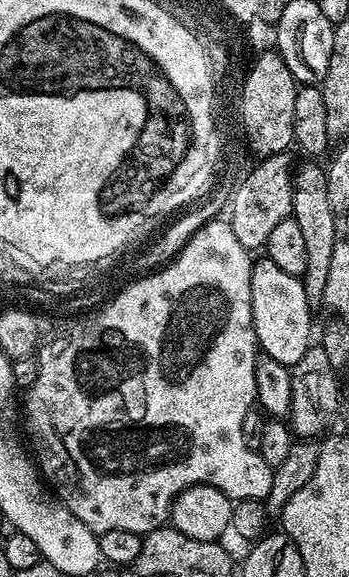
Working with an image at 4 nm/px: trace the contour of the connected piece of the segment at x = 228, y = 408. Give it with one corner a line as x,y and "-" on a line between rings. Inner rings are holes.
228,220
209,221
195,231
193,237
168,264
113,293
104,304
88,314
90,317
82,325
74,324
64,336
64,341
57,341
40,350
36,358
37,378
24,394
25,401
23,397
23,433
48,488
61,504
67,506
80,521
87,523
92,533
100,535
114,529
144,535
155,531
170,520
173,500
192,485
215,487
234,502
264,501
271,491
274,469
261,458
258,450
247,447
247,439
243,439
243,415
250,413
257,400
255,367
259,346
251,315
253,263
250,250
245,249
239,239
235,239
235,231
229,226

